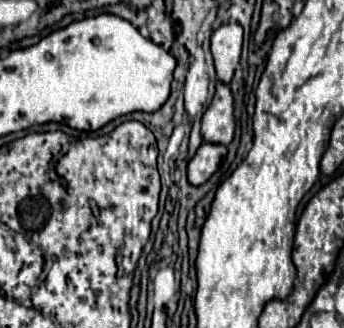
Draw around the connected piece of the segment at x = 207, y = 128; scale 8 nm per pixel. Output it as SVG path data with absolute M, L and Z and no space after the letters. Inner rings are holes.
M217 81L215 97L201 119L201 135L207 143L229 145L235 131L235 117L233 117L233 95L229 85Z

